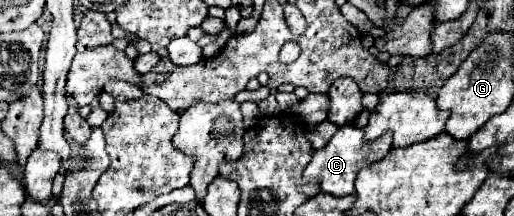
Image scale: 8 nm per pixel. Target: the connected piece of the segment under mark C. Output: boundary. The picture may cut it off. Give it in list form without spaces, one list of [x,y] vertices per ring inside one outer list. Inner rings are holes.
[[[355,125],[339,127],[339,131],[331,137],[331,141],[323,149],[317,149],[313,153],[311,163],[303,171],[301,185],[319,183],[323,193],[329,193],[329,195],[335,195],[335,197],[353,195],[355,193],[355,177],[357,177],[359,169],[381,161],[391,151],[391,133],[385,133],[383,137],[379,137],[379,139],[375,139],[371,143],[363,141],[363,135],[365,135],[363,129],[359,129]]]

